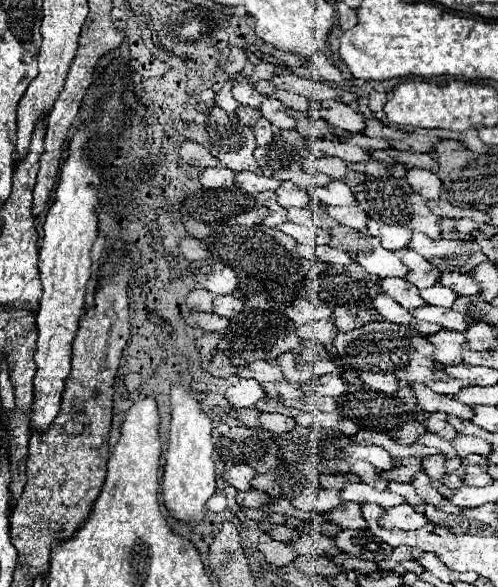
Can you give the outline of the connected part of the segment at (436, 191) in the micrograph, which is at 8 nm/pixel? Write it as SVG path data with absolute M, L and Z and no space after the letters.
M409 169L407 181L419 195L425 195L425 199L439 199L443 193L443 183L433 171L425 169Z

